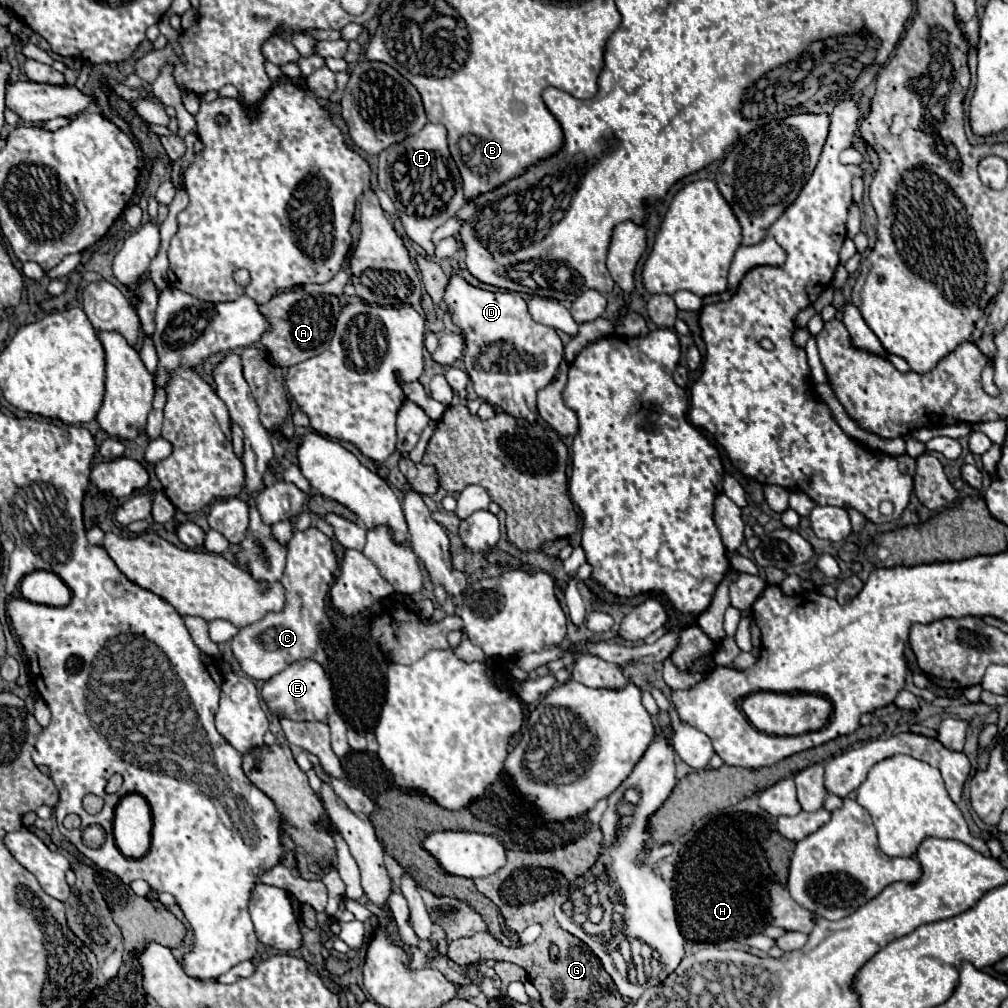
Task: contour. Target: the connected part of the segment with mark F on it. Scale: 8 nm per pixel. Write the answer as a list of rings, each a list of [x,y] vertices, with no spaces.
[[[428,122],[418,134],[408,136],[402,144],[394,144],[386,154],[378,156],[378,184],[392,198],[406,234],[420,244],[428,256],[434,256],[434,230],[452,218],[466,202],[460,172],[448,150],[446,128]]]

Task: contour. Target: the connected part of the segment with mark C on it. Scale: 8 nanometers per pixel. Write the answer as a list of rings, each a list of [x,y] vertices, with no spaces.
[[[310,526],[304,532],[296,530],[286,548],[286,570],[280,580],[286,588],[286,608],[238,630],[238,634],[232,638],[232,656],[240,662],[240,668],[252,680],[270,680],[294,660],[310,658],[316,652],[316,644],[320,640],[318,632],[330,628],[326,594],[330,590],[334,570],[338,568],[330,538],[318,528]]]

